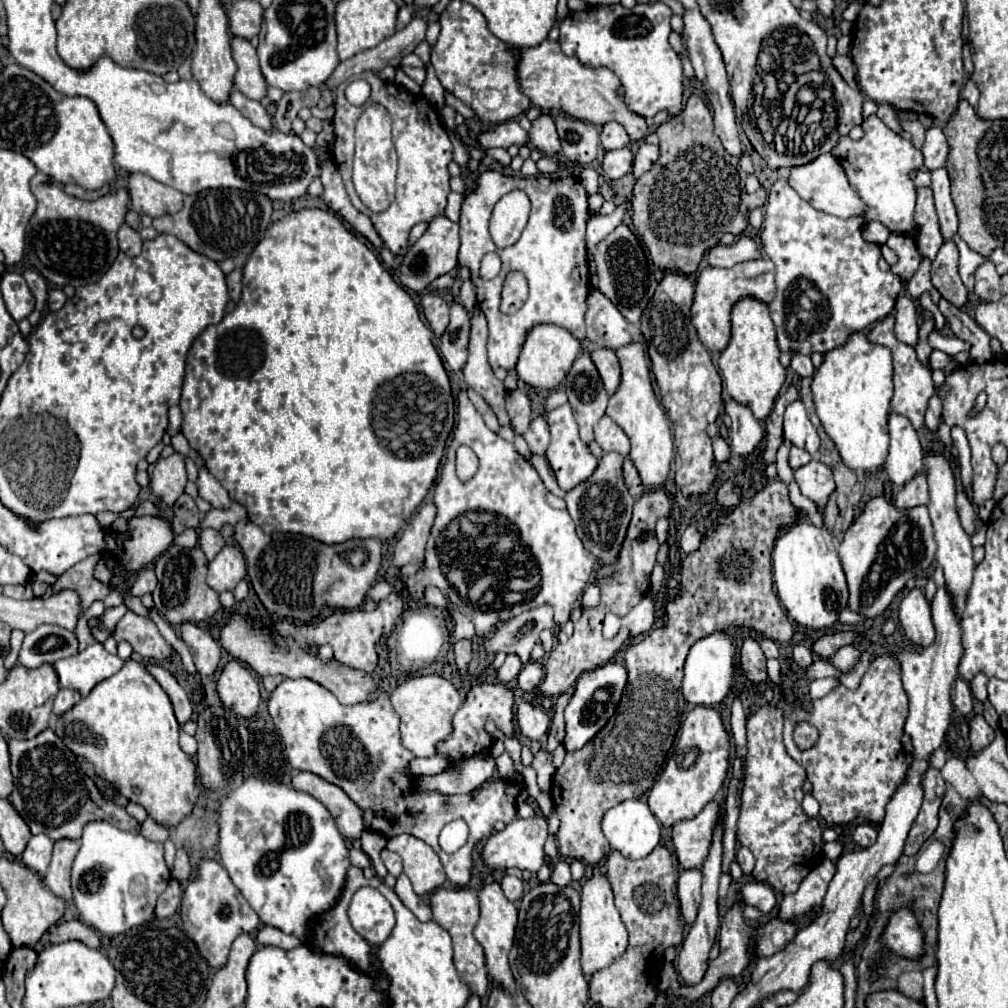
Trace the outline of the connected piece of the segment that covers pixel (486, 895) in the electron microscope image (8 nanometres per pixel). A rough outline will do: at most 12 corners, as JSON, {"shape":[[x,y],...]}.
{"shape":[[499,882],[479,884],[475,938],[487,970],[507,994],[517,992],[509,968],[517,908]]}

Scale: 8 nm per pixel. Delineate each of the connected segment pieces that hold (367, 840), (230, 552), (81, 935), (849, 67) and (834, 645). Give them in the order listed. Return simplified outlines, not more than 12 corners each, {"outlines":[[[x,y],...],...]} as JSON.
{"outlines":[[[364,830],[362,849],[371,856],[377,876],[385,878],[387,868],[380,852],[387,839],[379,832]],[[225,544],[209,562],[207,584],[233,590],[245,578],[239,546]],[[79,920],[51,926],[51,944],[81,940],[99,948],[97,932]],[[833,56],[843,80],[857,88],[855,66],[849,56]],[[851,630],[825,634],[811,644],[813,654],[833,656],[841,646],[861,642]]]}

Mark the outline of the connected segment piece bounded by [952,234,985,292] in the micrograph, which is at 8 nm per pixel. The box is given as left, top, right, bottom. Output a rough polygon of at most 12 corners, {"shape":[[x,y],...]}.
{"shape":[[955,234],[959,250],[958,272],[973,292],[975,268],[985,260]]}

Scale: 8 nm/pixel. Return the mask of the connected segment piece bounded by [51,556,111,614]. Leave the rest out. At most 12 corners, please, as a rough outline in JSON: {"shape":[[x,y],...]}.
{"shape":[[97,556],[77,562],[51,584],[53,594],[79,590],[83,614],[109,586],[93,576]]}

